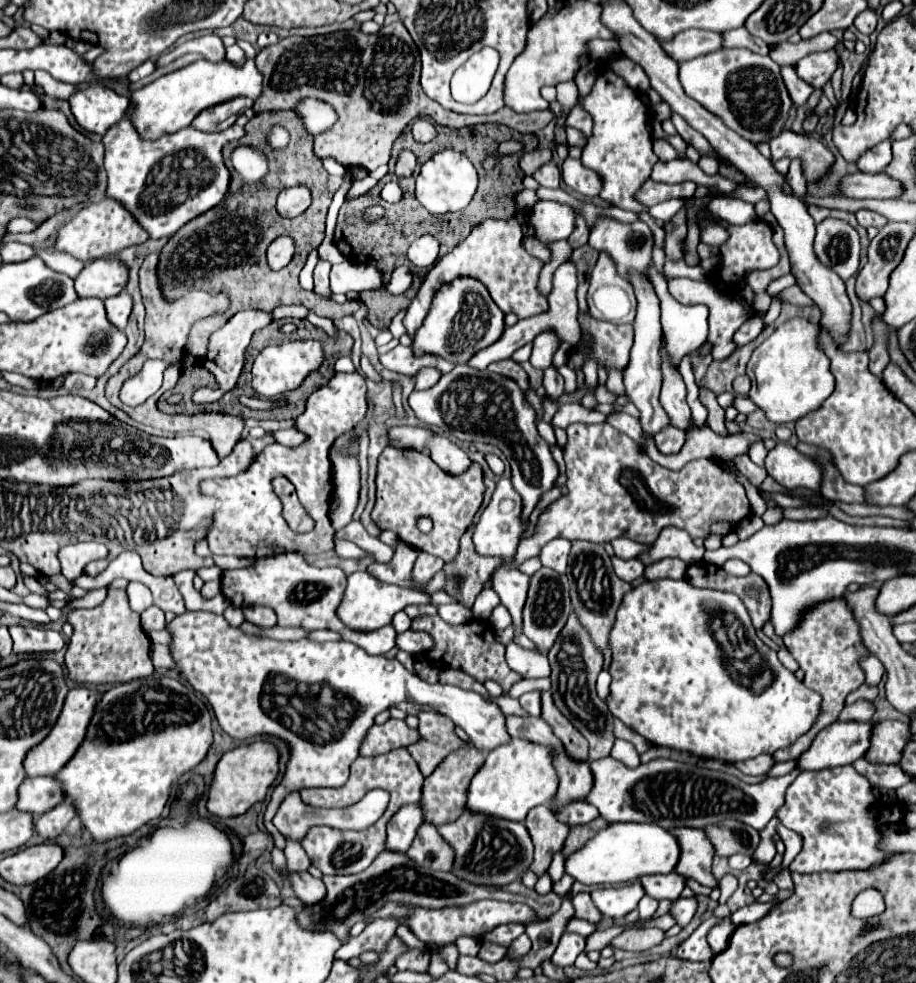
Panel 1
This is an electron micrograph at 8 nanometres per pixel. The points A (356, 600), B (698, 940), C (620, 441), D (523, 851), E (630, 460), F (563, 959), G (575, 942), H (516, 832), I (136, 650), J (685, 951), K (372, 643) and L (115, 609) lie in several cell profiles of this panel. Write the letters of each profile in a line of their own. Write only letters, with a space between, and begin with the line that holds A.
A
B J
C E
D H
F G
I L
K

